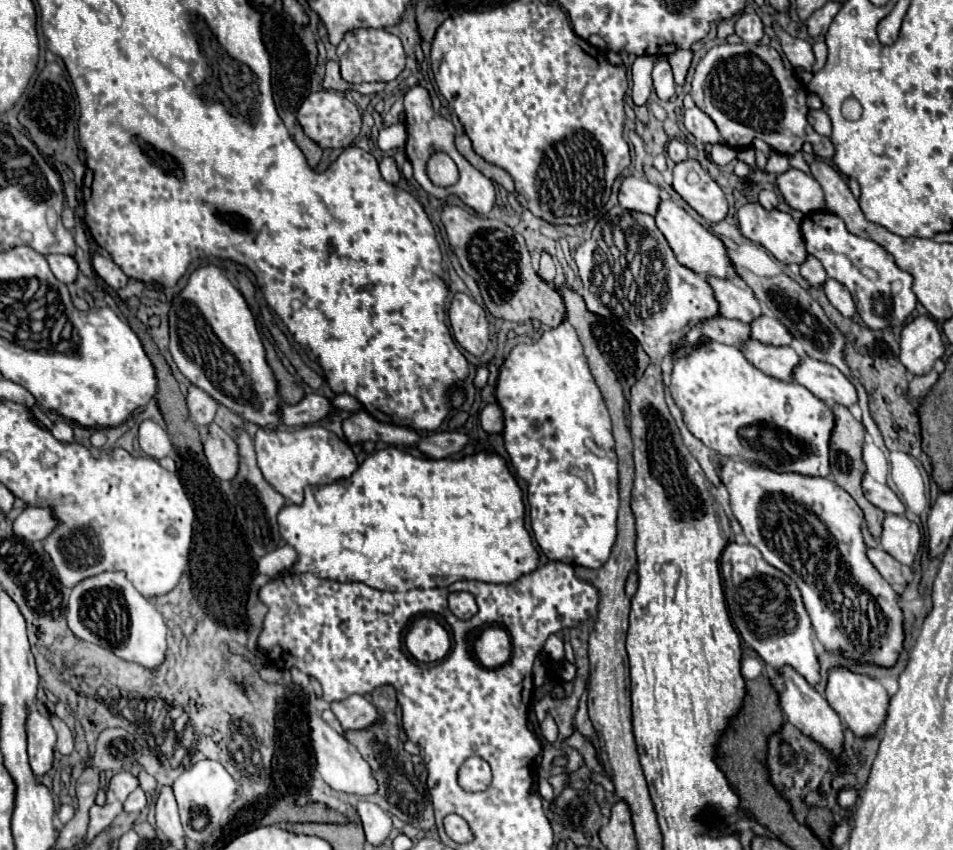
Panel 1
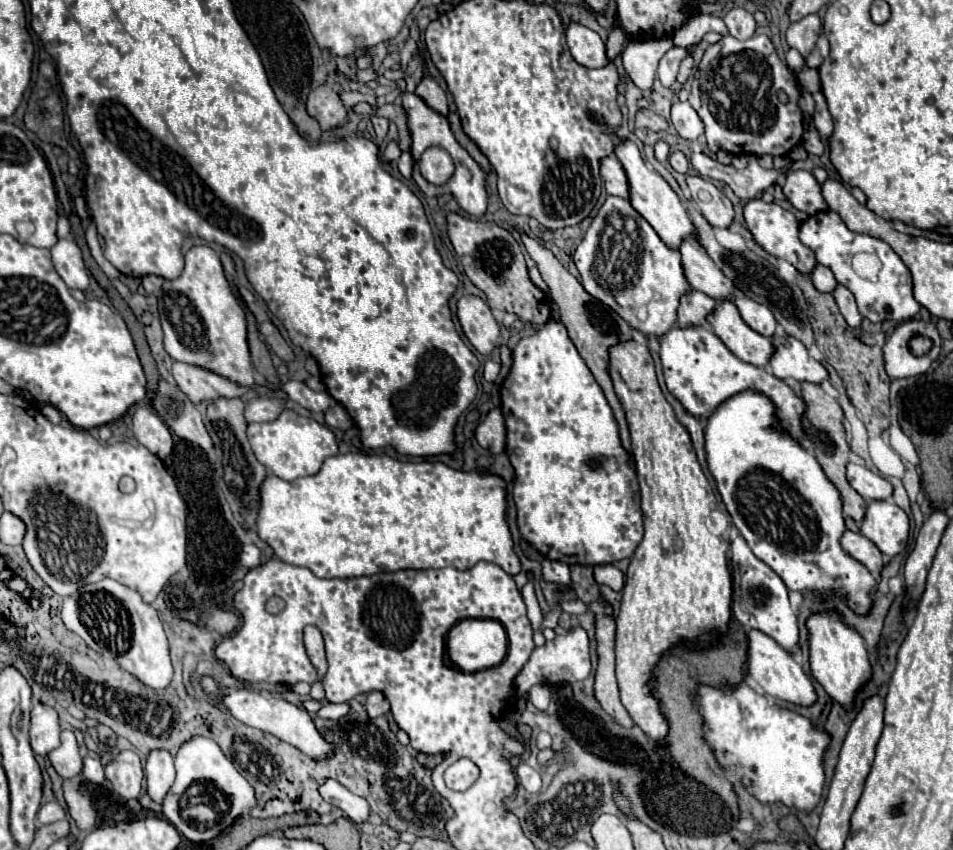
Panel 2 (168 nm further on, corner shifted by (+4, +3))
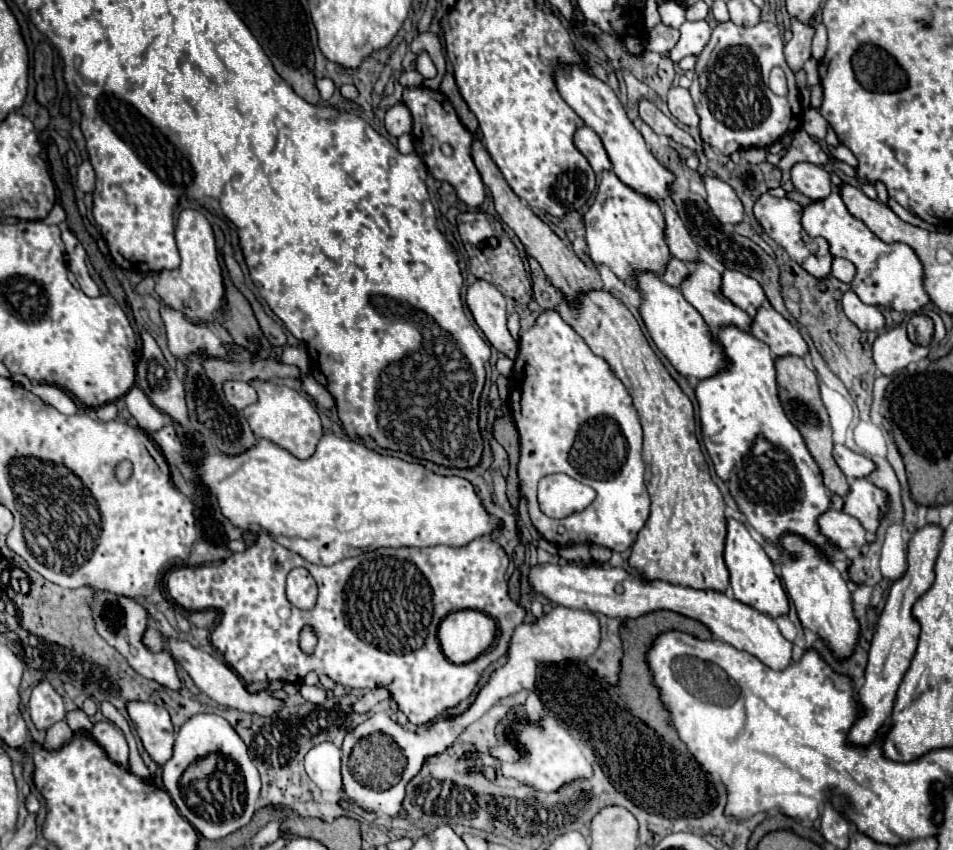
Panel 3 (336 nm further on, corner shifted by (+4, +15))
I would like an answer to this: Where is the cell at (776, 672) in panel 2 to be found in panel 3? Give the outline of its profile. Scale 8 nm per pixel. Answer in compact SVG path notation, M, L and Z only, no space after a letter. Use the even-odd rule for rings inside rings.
M561 562L557 566L555 564L535 566L529 574L529 580L531 580L531 586L539 594L547 596L559 606L599 612L599 614L605 614L609 618L619 618L619 620L639 618L639 616L645 616L657 610L671 610L671 612L679 612L687 618L703 622L713 632L715 640L727 642L733 648L739 648L755 656L769 668L783 670L793 662L793 642L783 638L783 634L777 628L777 622L771 616L761 614L759 610L735 598L729 598L721 592L673 586L663 580L647 582L637 572L629 574L623 568L611 568L607 564L575 566L571 562Z

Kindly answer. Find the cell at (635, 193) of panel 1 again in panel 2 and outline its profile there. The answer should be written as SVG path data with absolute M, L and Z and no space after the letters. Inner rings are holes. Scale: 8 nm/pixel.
M615 156L603 158L599 172L601 172L607 194L629 198L629 182L627 182L627 176L625 176L625 172Z

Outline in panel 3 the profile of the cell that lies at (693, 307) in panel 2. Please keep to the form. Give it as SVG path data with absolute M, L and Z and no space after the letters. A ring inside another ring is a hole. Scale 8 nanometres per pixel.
M671 258L671 262L667 264L667 272L663 276L663 282L673 288L681 288L681 284L687 280L687 276L689 276L689 266L681 260Z

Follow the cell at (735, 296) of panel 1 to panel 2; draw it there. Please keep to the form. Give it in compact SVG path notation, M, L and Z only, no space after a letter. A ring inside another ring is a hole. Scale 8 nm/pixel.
M685 238L679 246L679 252L683 272L691 288L701 290L715 300L729 300L733 296L733 282L713 264L703 246L691 242L691 238Z

